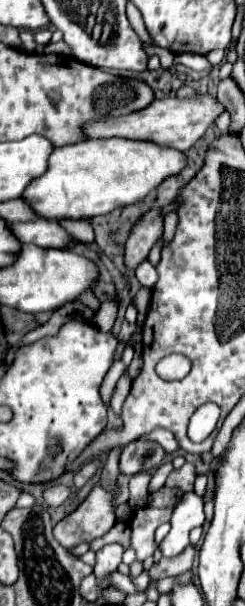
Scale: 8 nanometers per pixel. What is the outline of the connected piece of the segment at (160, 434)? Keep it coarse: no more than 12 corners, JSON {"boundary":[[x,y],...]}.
{"boundary":[[154,429],[140,439],[156,441],[167,453],[179,448],[174,433]]}

